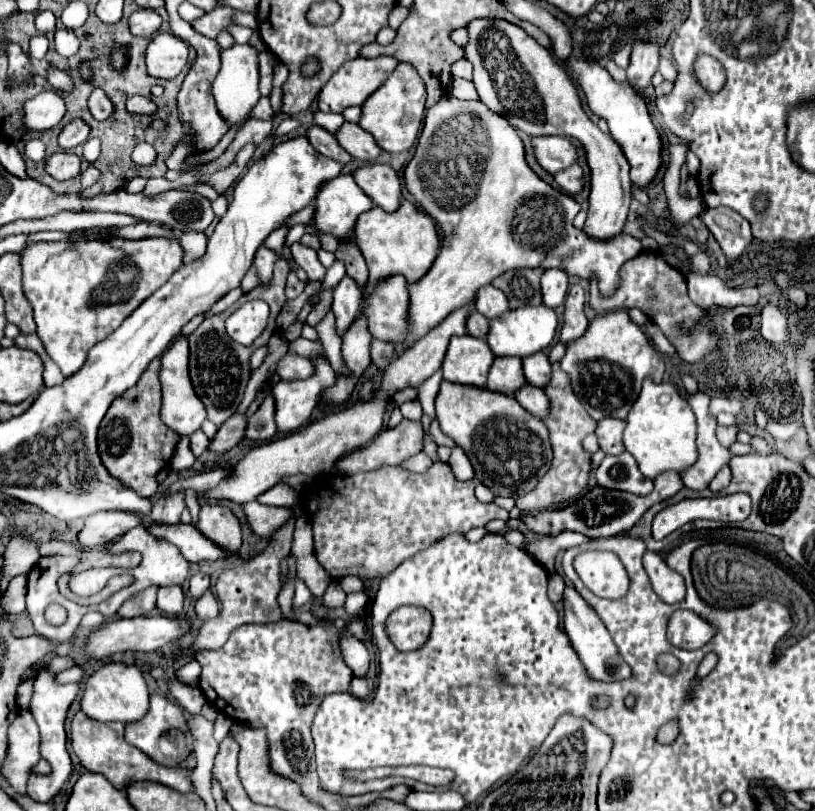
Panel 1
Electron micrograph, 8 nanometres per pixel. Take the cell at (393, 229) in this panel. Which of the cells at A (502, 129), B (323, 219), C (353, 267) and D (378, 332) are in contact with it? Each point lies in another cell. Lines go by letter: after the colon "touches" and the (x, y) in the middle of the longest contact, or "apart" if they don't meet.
A: touches (439, 235)
B: touches (357, 220)
C: touches (365, 262)
D: touches (386, 279)

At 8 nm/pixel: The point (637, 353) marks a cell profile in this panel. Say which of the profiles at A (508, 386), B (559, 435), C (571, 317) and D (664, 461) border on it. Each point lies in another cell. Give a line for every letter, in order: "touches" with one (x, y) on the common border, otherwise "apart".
A: apart
B: touches (575, 392)
C: touches (582, 335)
D: touches (640, 391)

